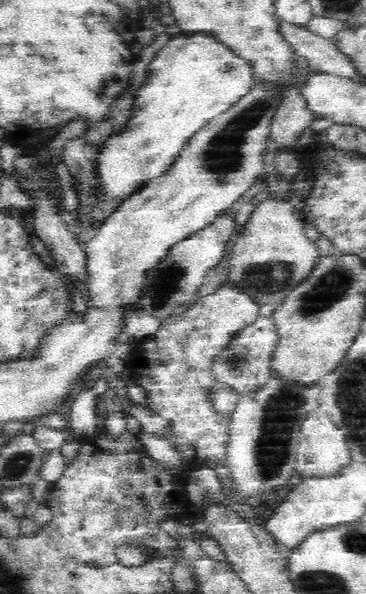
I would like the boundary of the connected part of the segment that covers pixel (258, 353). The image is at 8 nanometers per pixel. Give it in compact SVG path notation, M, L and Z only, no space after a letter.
M258 316L252 324L236 334L236 338L230 342L230 346L220 356L216 356L212 373L218 379L219 385L230 386L236 390L238 396L248 391L255 391L269 377L272 354L274 354L277 344L278 327L276 327L273 317Z

